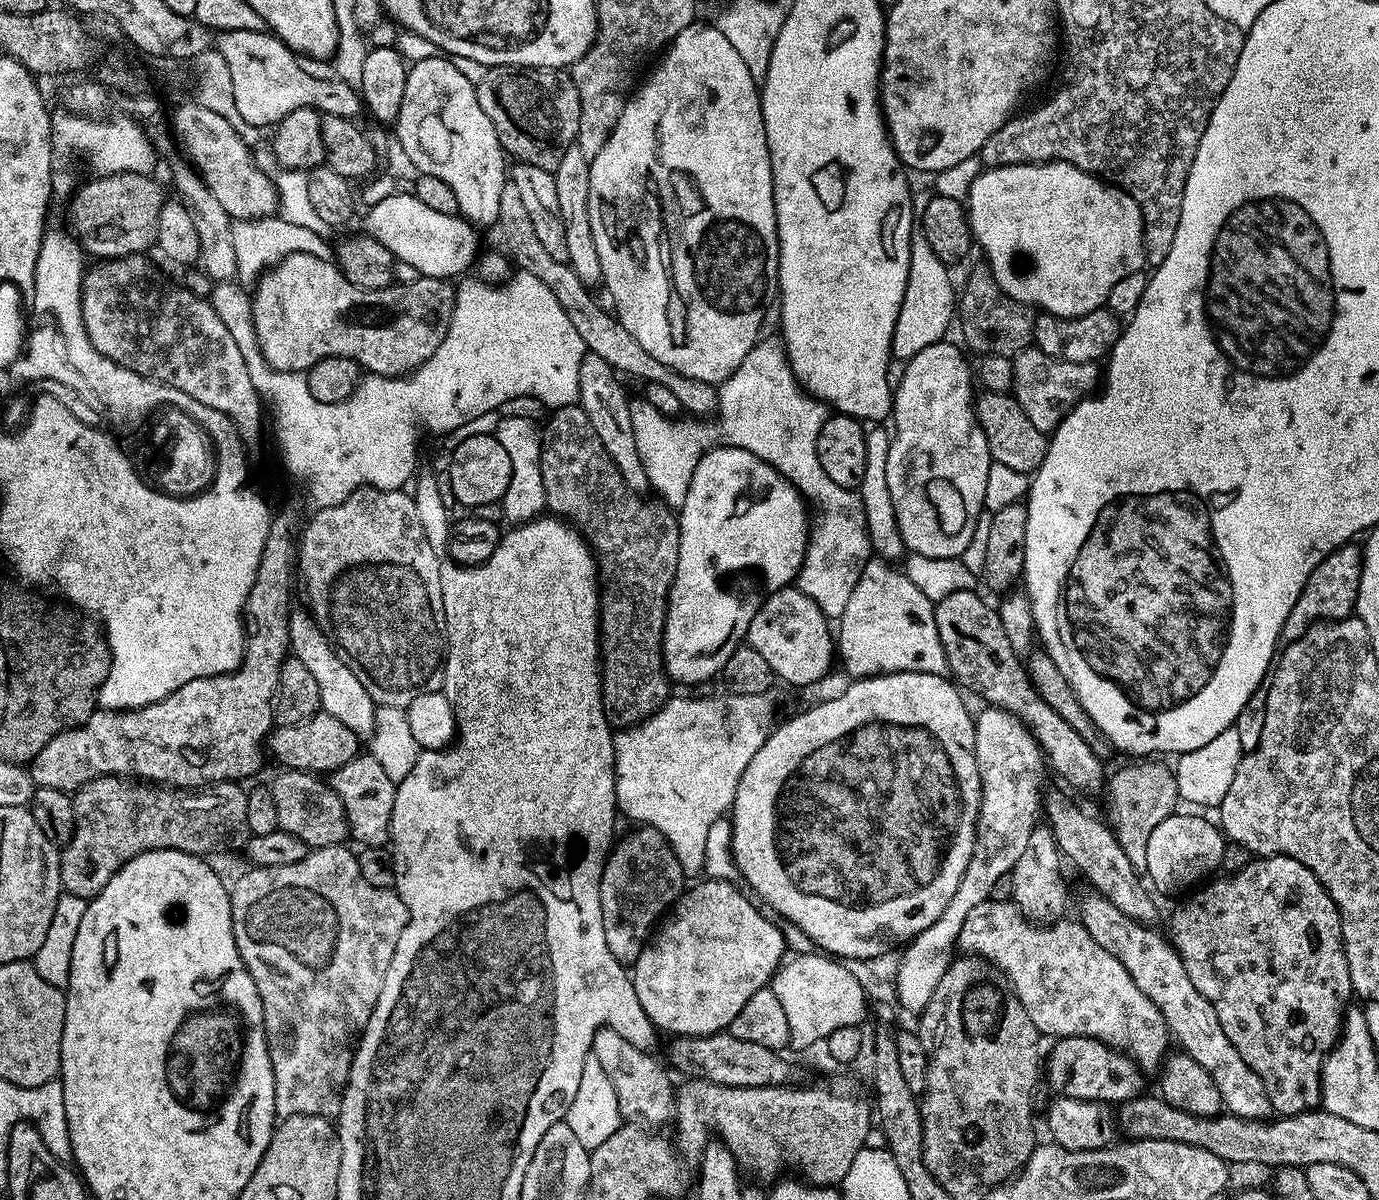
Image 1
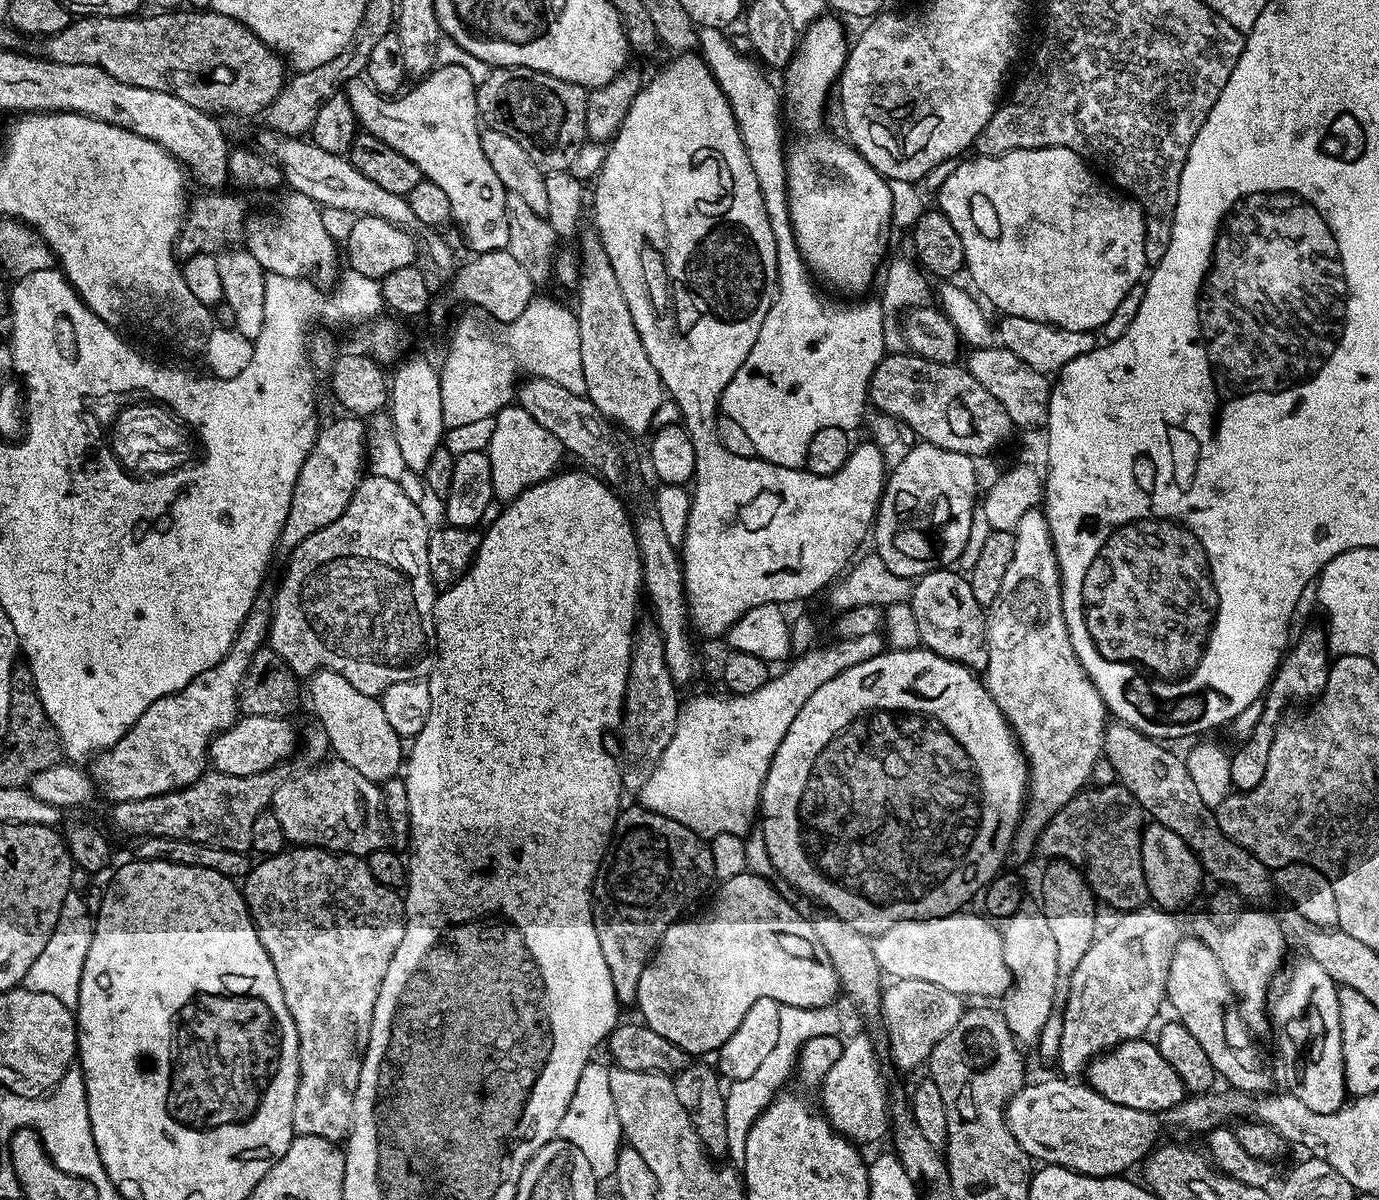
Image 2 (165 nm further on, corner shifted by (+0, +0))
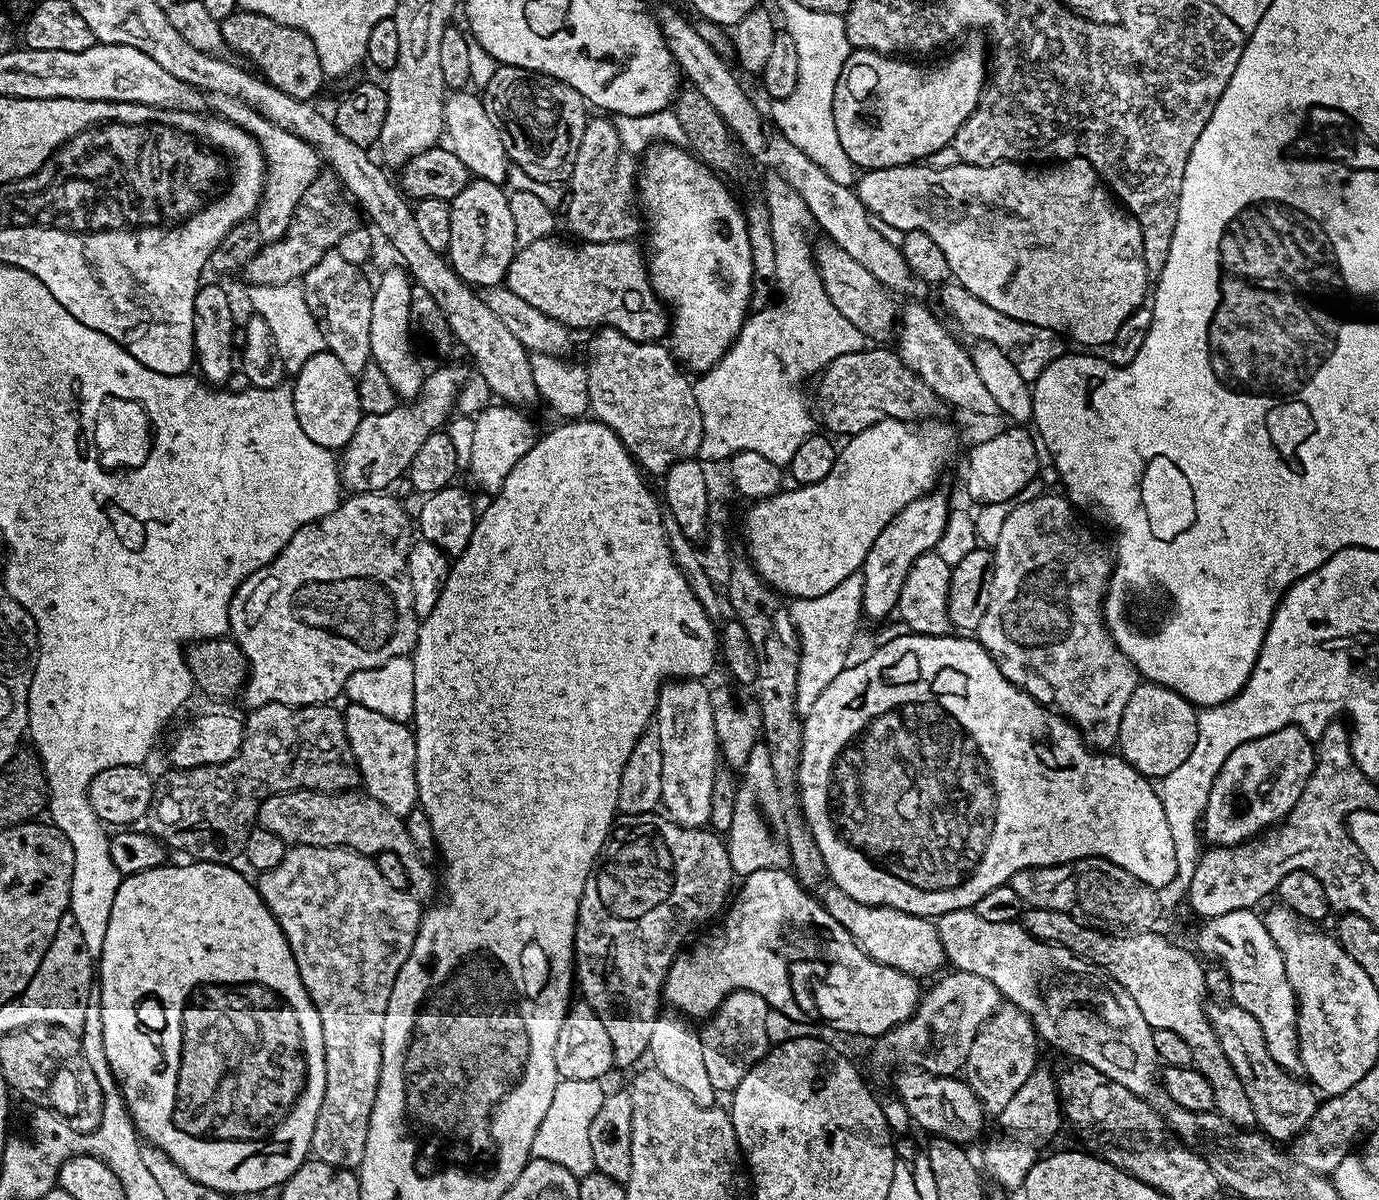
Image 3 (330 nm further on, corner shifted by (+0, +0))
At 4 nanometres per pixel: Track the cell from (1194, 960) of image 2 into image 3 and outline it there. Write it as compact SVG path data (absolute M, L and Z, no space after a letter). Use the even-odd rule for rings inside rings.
M1234 1002L1212 1003L1207 1005L1208 1021L1214 1026L1214 1034L1218 1034L1218 1046L1222 1046L1222 1054L1230 1058L1234 1074L1242 1078L1250 1106L1254 1106L1255 1127L1273 1142L1295 1140L1310 1118L1314 1118L1318 1107L1317 1089L1303 1079L1295 1080L1291 1071L1274 1062L1262 1026L1252 1012L1242 1010L1242 1006Z

